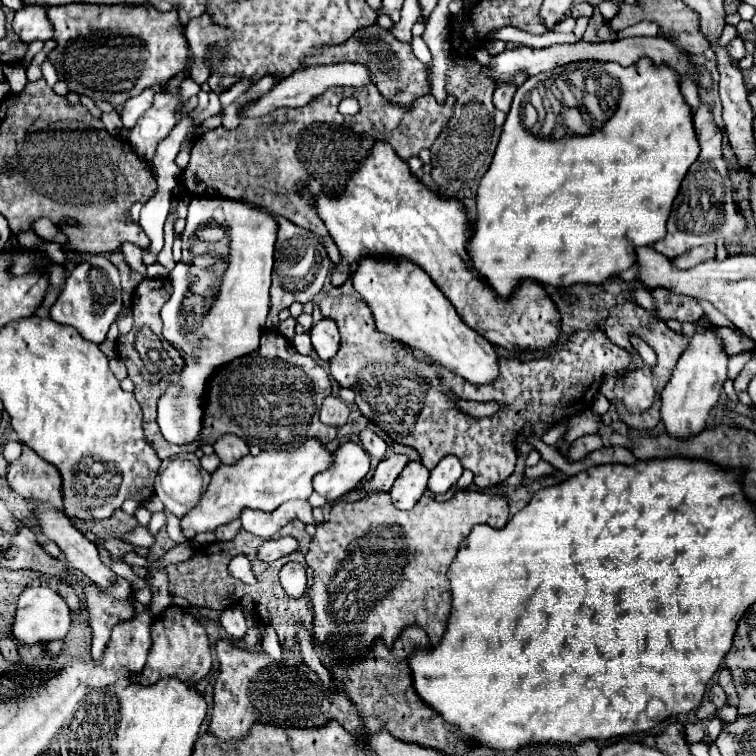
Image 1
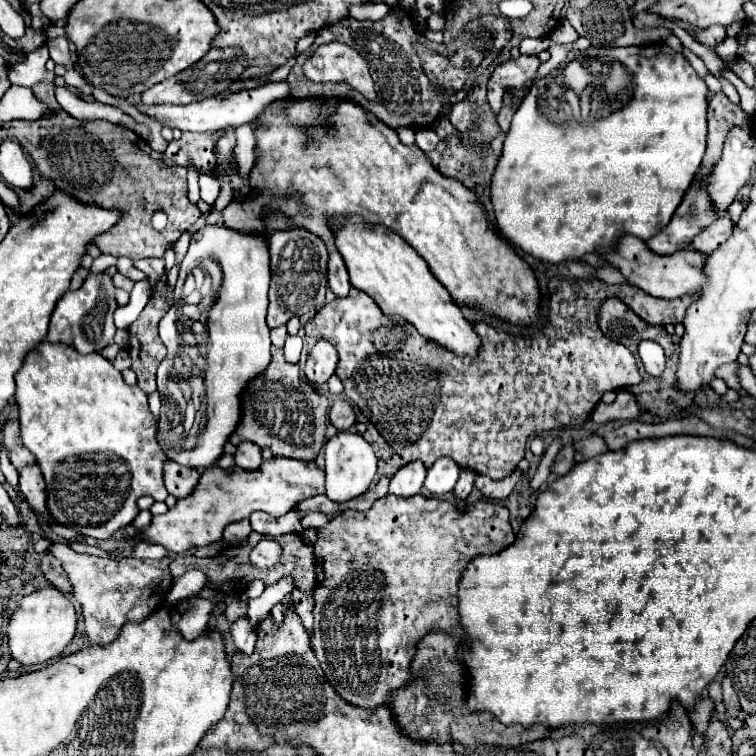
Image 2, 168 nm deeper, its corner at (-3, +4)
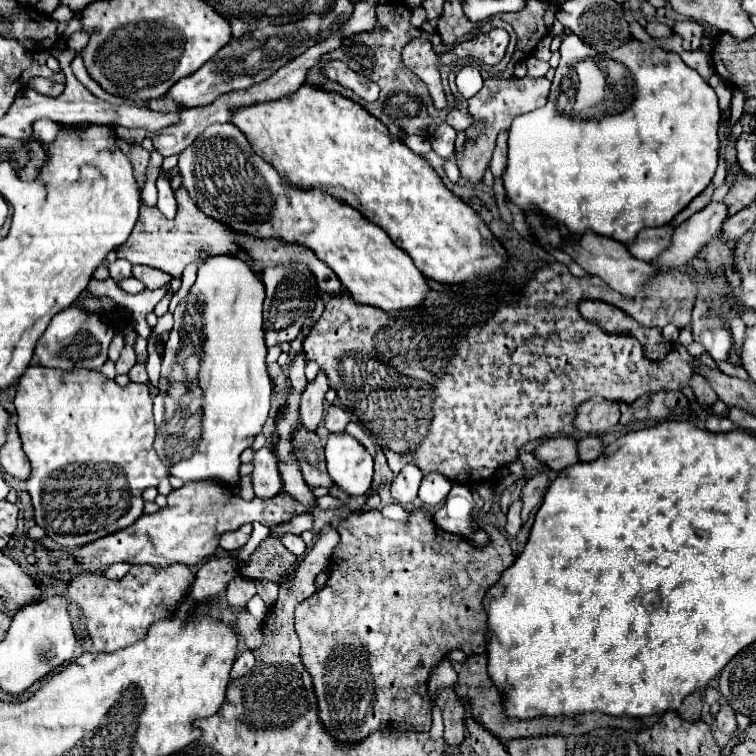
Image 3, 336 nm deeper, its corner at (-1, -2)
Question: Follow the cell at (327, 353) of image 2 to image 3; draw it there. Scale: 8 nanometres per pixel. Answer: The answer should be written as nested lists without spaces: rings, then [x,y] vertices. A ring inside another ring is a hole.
[[[319,370],[317,378],[311,380],[305,386],[305,390],[301,392],[299,414],[301,414],[301,422],[307,430],[317,430],[319,422],[323,420],[323,402],[325,402],[327,390],[329,390],[327,374],[323,370]]]

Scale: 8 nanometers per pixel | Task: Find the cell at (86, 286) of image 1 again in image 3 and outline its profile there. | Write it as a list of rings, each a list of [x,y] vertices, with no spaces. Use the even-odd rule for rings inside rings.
[[[69,306],[53,316],[49,328],[37,342],[35,356],[39,358],[39,364],[59,370],[71,370],[73,366],[99,370],[107,360],[107,348],[111,344],[111,338],[113,338],[113,326],[105,316],[89,314],[79,306]]]

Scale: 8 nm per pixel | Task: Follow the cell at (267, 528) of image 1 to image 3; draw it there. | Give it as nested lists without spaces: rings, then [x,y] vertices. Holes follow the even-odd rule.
[[[283,534],[283,536],[279,538],[279,542],[281,542],[287,550],[291,550],[295,556],[303,556],[303,554],[305,554],[305,542],[303,542],[301,536]]]

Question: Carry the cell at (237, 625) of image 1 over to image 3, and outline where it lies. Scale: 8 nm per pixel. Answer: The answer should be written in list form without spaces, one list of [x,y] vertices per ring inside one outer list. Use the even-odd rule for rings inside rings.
[[[245,650],[237,656],[235,664],[233,664],[233,670],[231,670],[231,678],[239,678],[239,676],[245,676],[255,664],[255,656],[251,650]]]

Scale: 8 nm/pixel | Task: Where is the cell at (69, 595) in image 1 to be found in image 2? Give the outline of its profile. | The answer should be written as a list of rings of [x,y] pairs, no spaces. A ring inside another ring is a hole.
[[[45,552],[43,558],[41,558],[41,570],[43,570],[43,574],[47,576],[47,580],[55,588],[59,588],[65,594],[71,592],[71,584],[69,584],[69,578],[67,578],[67,572],[63,570],[63,566],[59,564],[59,560],[55,556],[51,556],[51,554]]]

